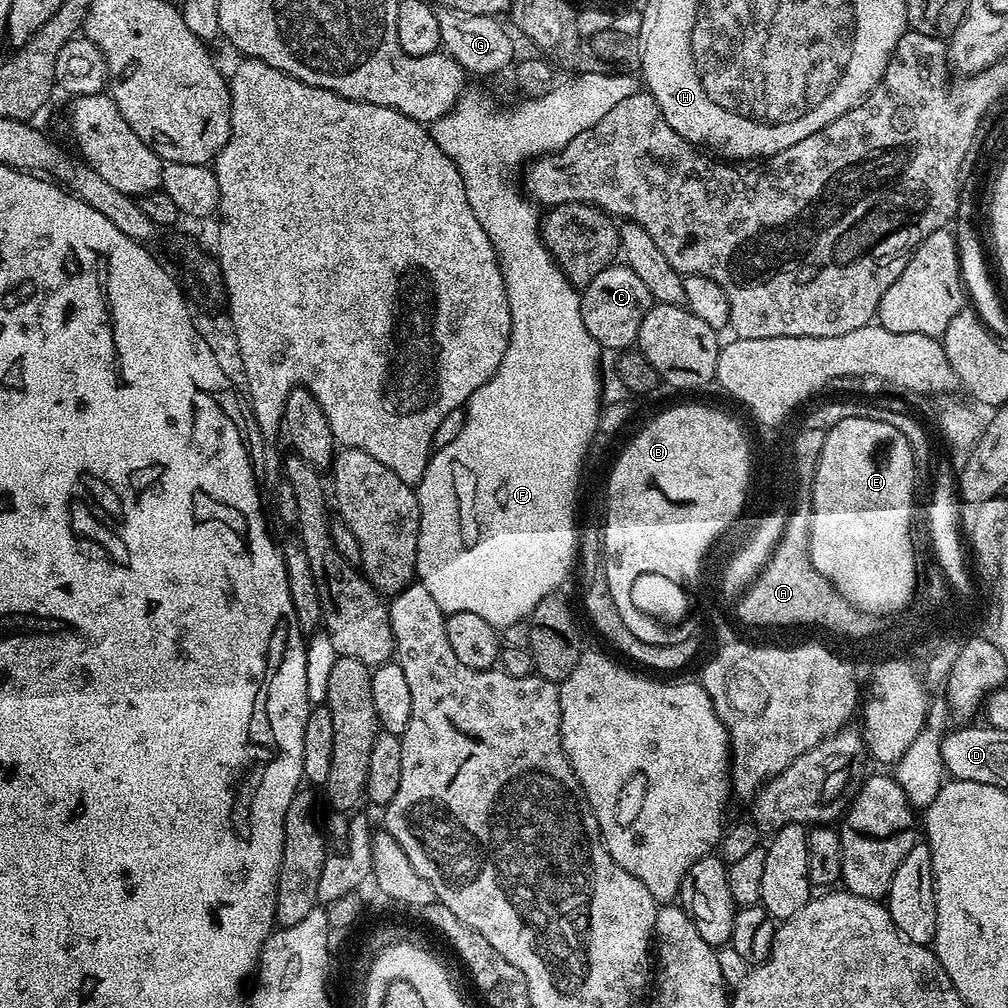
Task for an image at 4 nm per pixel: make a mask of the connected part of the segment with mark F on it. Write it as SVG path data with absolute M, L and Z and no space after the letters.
M581 72L569 75L568 80L564 80L555 85L551 92L546 93L542 98L521 99L517 108L495 108L492 100L488 96L483 96L480 92L465 91L460 101L453 106L442 118L438 118L435 124L431 125L430 131L434 142L438 142L440 149L456 163L458 170L462 174L462 182L466 186L466 198L470 202L470 210L474 210L474 218L482 222L482 230L490 238L490 242L496 251L496 257L502 270L502 278L506 286L506 298L510 306L510 340L506 346L506 354L502 354L502 362L498 370L474 394L468 399L466 411L464 412L464 425L462 430L458 430L458 438L447 446L435 449L428 465L424 471L424 477L420 483L415 485L418 506L420 507L420 533L418 534L418 550L416 551L416 576L426 590L430 590L430 598L438 602L438 606L445 614L450 612L465 612L466 614L479 614L481 618L486 618L497 630L509 628L514 622L519 620L527 621L532 612L542 602L542 598L553 595L556 588L568 576L568 571L572 568L572 559L576 556L576 483L580 480L580 467L584 464L584 455L588 452L588 447L592 444L592 435L597 435L600 427L600 410L602 399L600 400L600 355L602 349L600 343L586 330L582 322L582 310L580 309L580 292L577 285L562 274L562 270L556 265L556 260L546 250L544 239L540 236L541 213L537 205L523 191L520 192L508 181L508 171L516 168L520 163L531 162L537 156L547 156L550 152L557 152L566 142L578 138L594 122L600 121L609 110L614 110L622 98L630 98L638 90L638 80L635 75L627 72L618 74L590 74Z

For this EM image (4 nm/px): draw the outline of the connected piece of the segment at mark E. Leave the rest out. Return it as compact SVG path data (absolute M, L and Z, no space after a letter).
M845 418L838 422L824 437L822 454L814 474L812 483L812 521L808 531L808 549L814 570L821 572L846 598L846 602L855 604L863 613L887 614L886 612L900 612L908 603L913 603L918 589L918 568L916 570L916 548L912 545L912 507L916 504L916 472L918 462L910 450L910 442L902 438L902 433L886 420L874 418Z

